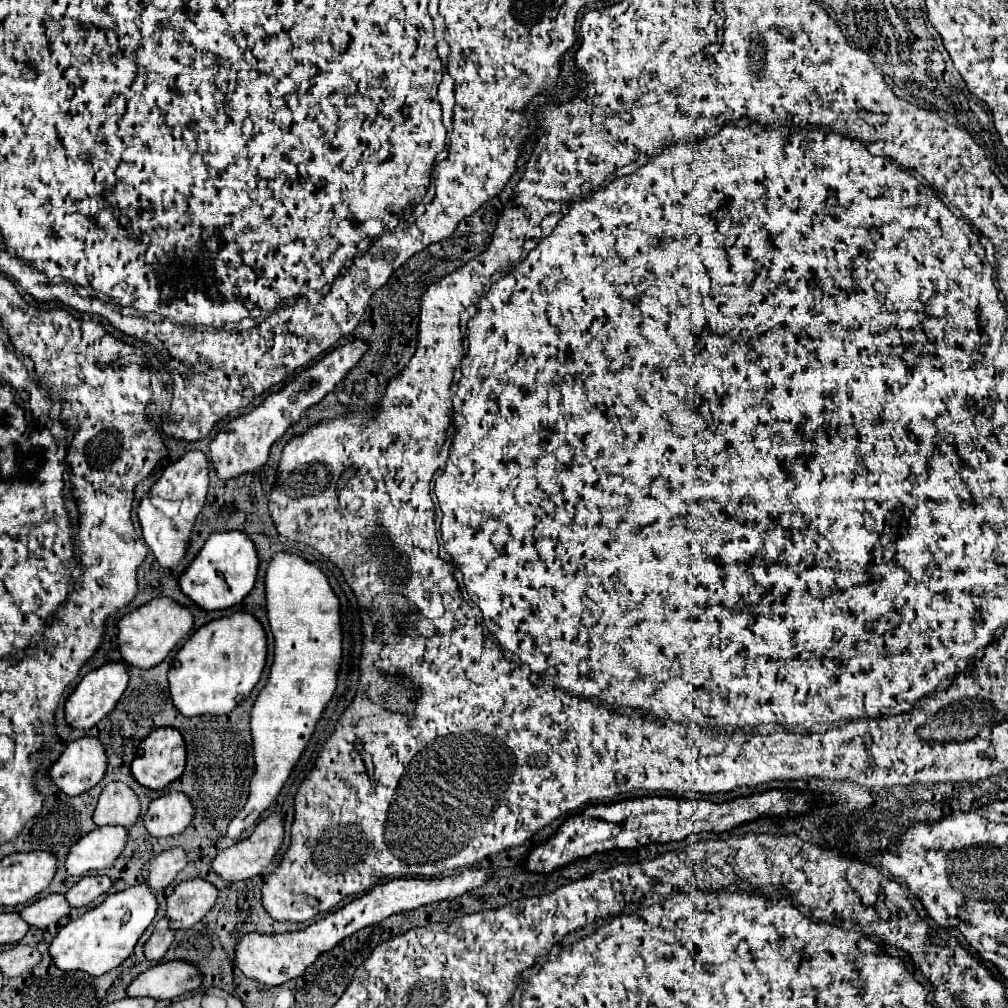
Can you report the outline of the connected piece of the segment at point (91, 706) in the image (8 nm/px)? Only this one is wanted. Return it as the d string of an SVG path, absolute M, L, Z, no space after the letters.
M107 662L101 668L89 672L79 686L75 688L75 692L69 696L67 704L65 704L65 716L67 722L73 728L81 728L81 730L89 730L93 728L99 720L103 720L111 710L115 710L115 704L119 702L119 698L123 696L123 690L127 688L129 682L129 672L125 662Z

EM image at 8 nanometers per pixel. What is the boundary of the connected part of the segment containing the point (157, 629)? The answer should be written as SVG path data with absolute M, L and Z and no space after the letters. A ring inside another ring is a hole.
M157 598L125 614L117 622L117 628L119 628L119 650L123 660L139 668L151 668L161 664L181 640L189 638L189 632L193 630L193 614L187 606L171 598Z

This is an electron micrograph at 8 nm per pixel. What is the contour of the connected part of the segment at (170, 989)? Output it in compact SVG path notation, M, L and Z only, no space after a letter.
M171 960L157 964L143 974L139 974L131 986L129 996L151 996L157 1000L177 998L185 992L193 992L201 986L203 976L197 966L193 966L187 960Z

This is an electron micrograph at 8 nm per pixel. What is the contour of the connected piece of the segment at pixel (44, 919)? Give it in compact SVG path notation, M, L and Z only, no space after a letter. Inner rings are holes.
M49 894L29 906L25 906L19 916L35 928L47 928L49 924L57 924L61 918L69 914L71 906L63 894Z

